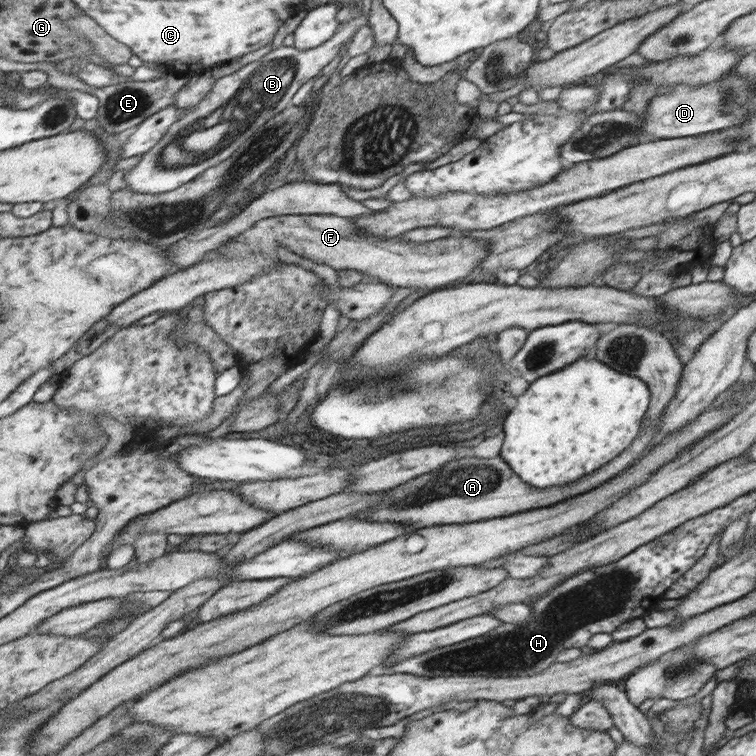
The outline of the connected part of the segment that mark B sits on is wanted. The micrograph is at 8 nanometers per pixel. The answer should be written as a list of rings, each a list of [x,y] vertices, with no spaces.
[[[368,14],[343,23],[343,27],[315,48],[297,50],[293,46],[273,49],[258,61],[247,63],[238,71],[218,79],[213,90],[179,119],[155,148],[141,156],[134,168],[125,173],[130,190],[145,194],[159,194],[177,190],[195,180],[203,172],[225,162],[241,149],[243,143],[271,118],[291,105],[294,92],[306,80],[317,76],[341,48],[360,29],[368,24]]]

